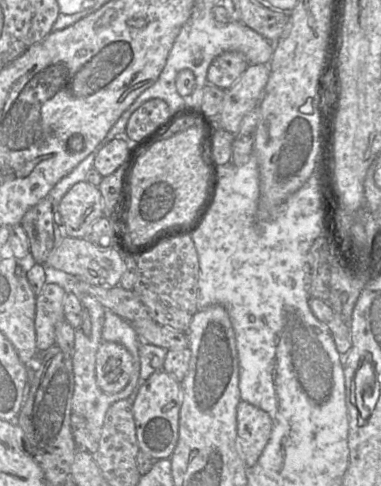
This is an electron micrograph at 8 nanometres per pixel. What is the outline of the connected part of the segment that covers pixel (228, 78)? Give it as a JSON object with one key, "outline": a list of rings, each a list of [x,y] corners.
{"outline":[[[223,52],[210,64],[207,80],[216,87],[228,89],[239,79],[248,65],[247,60],[241,53]]]}

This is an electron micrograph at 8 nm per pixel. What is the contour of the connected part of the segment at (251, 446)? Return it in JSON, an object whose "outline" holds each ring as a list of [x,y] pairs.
{"outline":[[[241,400],[237,405],[237,451],[247,468],[254,466],[269,442],[272,420],[264,410]]]}

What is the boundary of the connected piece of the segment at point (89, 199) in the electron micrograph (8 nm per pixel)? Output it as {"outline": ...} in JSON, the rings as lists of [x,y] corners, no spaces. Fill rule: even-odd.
{"outline":[[[82,181],[74,184],[58,204],[64,235],[87,238],[92,224],[103,217],[103,199],[97,186]]]}

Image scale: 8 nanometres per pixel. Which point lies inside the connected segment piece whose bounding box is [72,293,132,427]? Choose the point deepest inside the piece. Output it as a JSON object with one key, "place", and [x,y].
{"place":[89,401]}

